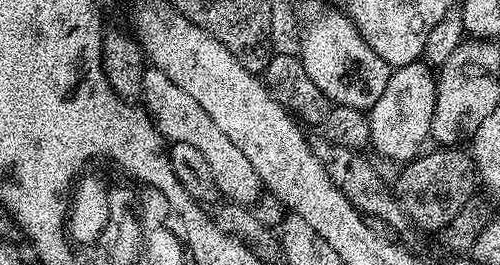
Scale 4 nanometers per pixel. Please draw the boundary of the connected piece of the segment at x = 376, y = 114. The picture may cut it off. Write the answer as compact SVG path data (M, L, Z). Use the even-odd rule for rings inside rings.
M423 61L395 67L388 75L382 96L378 96L378 100L367 111L371 149L376 149L384 158L393 158L396 164L411 162L421 153L420 145L429 141L435 99L436 80L433 71Z

